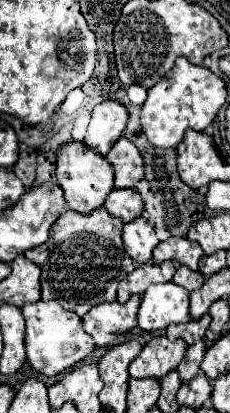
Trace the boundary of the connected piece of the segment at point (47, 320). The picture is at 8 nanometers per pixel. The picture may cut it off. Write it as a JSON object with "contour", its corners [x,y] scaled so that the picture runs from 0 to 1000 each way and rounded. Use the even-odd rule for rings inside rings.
{"contour":[[[170,726],[152,736],[109,736],[91,746],[91,755],[109,770],[117,877],[143,901],[170,901],[196,910],[248,910],[248,906],[300,896],[309,886],[326,886],[335,877],[370,872],[404,852],[413,828],[361,799],[352,770],[326,755],[283,751],[257,736],[239,736],[239,726],[222,726],[222,731]]]}

